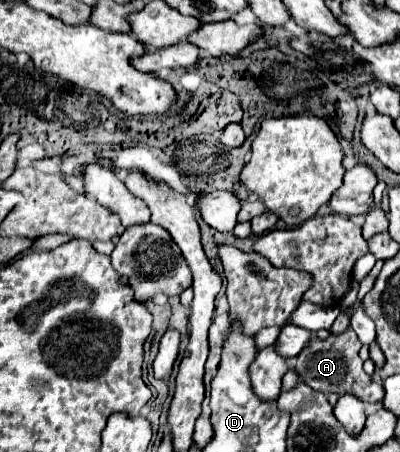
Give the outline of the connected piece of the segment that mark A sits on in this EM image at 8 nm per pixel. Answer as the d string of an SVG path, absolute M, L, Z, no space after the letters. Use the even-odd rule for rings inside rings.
M348 328L342 336L330 336L326 340L312 340L300 356L294 360L294 368L300 374L300 380L318 392L338 392L338 394L354 394L362 402L378 402L384 398L382 380L378 376L368 376L362 370L362 360L358 356L360 340L352 328Z

